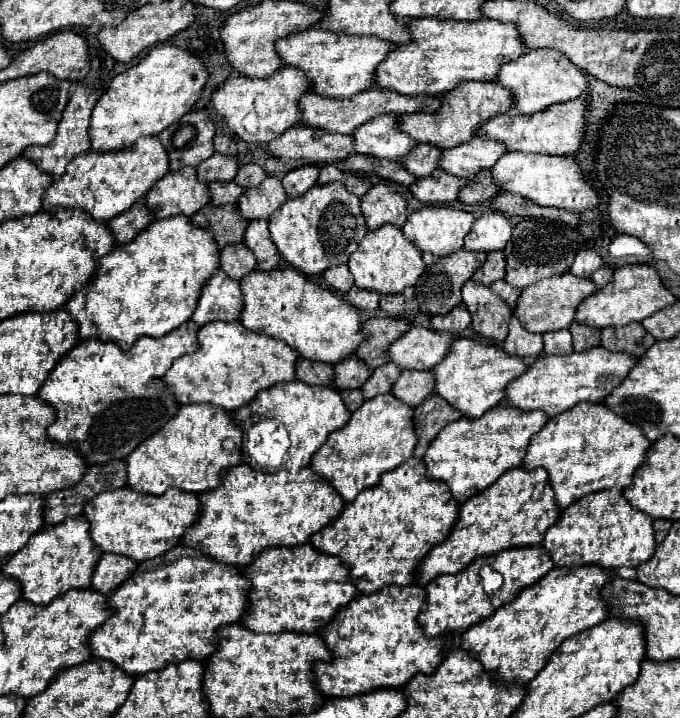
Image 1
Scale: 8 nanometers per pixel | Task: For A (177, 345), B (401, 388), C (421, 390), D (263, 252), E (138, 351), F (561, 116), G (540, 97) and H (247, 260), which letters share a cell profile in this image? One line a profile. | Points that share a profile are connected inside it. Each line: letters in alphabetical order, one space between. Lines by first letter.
A E
B C
D
F
G
H

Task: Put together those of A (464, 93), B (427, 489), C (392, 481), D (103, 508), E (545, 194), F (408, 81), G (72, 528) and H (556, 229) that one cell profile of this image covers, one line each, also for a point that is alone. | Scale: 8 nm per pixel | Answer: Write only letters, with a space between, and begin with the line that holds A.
A
B C
D
E
F
G
H

